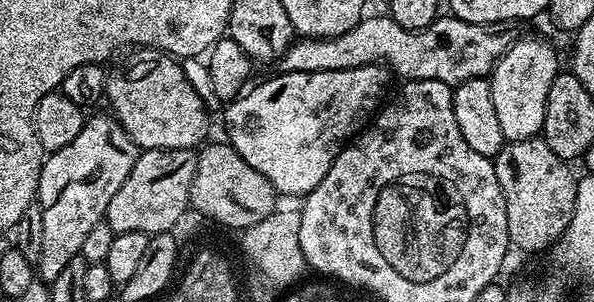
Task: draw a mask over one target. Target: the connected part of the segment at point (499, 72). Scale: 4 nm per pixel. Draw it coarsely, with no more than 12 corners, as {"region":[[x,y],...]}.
{"region":[[515,38],[488,78],[506,142],[542,135],[558,55]]}

